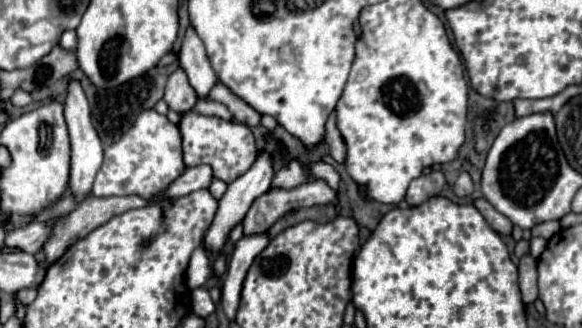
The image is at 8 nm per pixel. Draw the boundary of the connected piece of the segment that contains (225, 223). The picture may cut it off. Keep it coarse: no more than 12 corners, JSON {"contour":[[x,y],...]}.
{"contour":[[270,155],[228,185],[204,237],[220,253],[252,201],[270,189]]}

